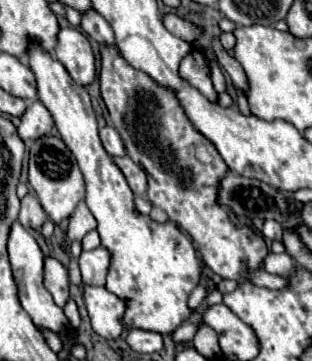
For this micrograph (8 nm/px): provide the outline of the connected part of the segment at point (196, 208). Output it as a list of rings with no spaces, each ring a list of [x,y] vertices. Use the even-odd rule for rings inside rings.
[[[102,49],[102,71],[100,71],[100,93],[110,111],[112,123],[116,131],[122,135],[128,157],[138,161],[148,175],[148,201],[154,207],[160,207],[168,213],[168,219],[182,227],[194,239],[200,249],[204,263],[222,279],[246,281],[246,273],[252,269],[260,269],[264,257],[268,255],[268,247],[260,235],[256,235],[250,227],[242,225],[234,213],[228,213],[222,205],[216,205],[216,185],[220,177],[226,173],[224,159],[218,155],[216,147],[198,131],[192,129],[184,109],[166,109],[166,89],[160,89],[146,73],[132,69],[118,51]]]

